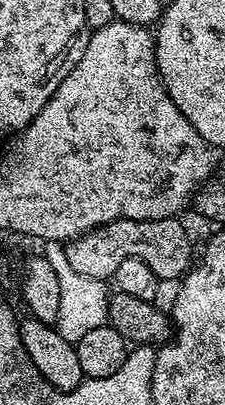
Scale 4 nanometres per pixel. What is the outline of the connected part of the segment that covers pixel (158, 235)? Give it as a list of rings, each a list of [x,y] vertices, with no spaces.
[[[178,218],[109,221],[104,227],[99,227],[96,231],[90,231],[81,237],[70,240],[62,248],[62,251],[64,250],[62,258],[74,272],[81,273],[84,277],[107,281],[114,276],[117,265],[121,265],[121,261],[125,261],[129,257],[137,257],[137,261],[145,261],[145,265],[149,265],[149,269],[153,269],[153,273],[159,280],[173,279],[179,281],[187,274],[193,263],[193,255],[191,259],[191,235],[179,222]]]

